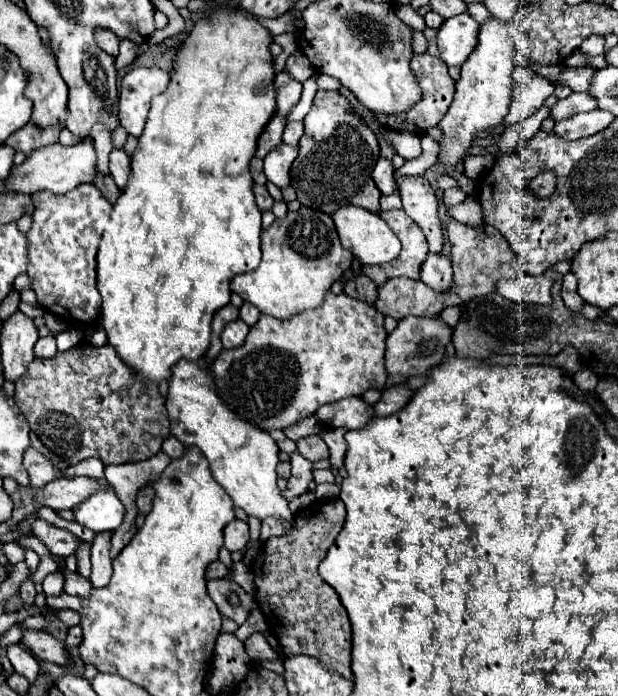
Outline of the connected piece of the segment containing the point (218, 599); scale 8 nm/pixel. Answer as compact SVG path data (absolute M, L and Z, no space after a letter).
M228 578L210 580L208 594L216 602L216 606L224 618L234 620L238 626L246 622L246 618L252 610L252 596L246 594L234 580L228 580Z

